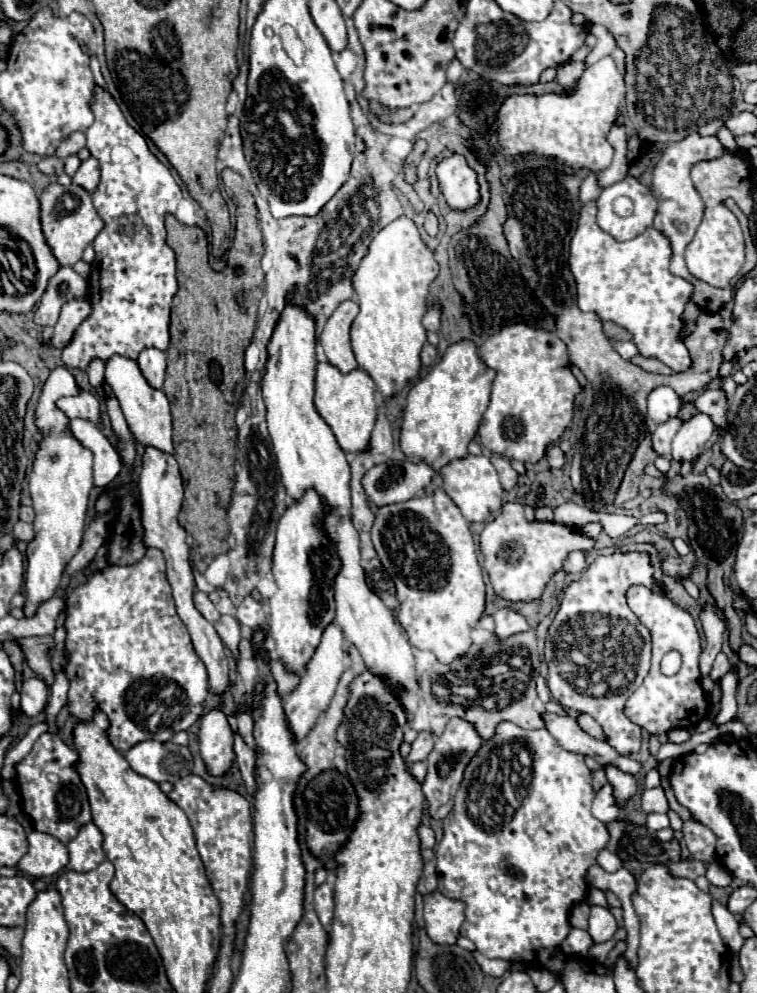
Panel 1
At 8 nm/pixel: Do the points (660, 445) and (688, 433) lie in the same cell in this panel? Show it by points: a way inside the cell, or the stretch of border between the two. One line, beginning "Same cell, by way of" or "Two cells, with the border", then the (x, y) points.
Two cells, with the border (671, 456), (673, 438), (677, 435), (677, 432), (679, 431), (679, 428), (682, 425)

